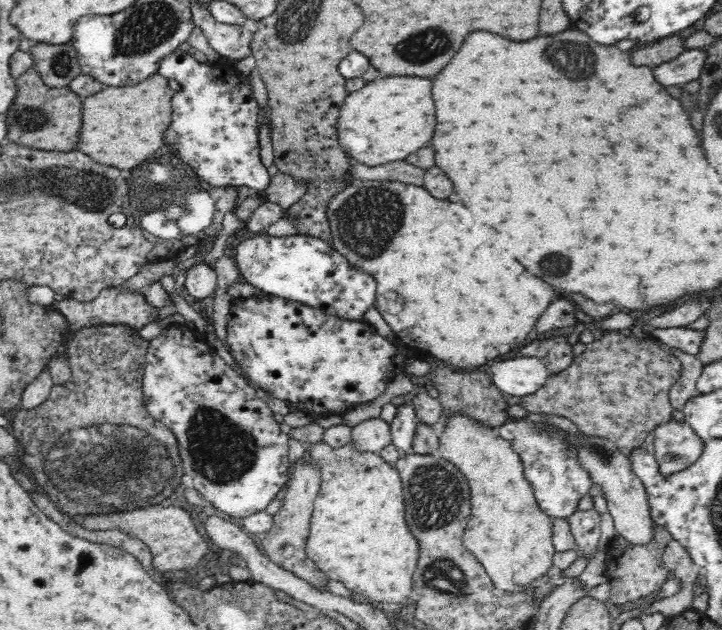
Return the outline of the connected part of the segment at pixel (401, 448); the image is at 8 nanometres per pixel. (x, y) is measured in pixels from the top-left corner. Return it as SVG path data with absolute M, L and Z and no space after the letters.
M405 403L398 405L397 411L396 417L389 424L391 442L394 443L401 456L404 456L412 453L411 446L420 421L412 405Z

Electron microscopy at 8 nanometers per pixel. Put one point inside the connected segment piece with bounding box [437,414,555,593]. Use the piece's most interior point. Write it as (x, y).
(511, 537)

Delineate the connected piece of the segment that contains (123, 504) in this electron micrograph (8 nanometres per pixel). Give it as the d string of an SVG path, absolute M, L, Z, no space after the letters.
M123 324L82 327L72 334L70 340L66 356L71 368L71 377L64 384L52 386L48 398L40 406L30 410L15 410L10 414L12 426L9 429L14 437L18 439L18 443L24 444L26 448L27 453L23 458L24 465L34 474L39 491L44 493L60 511L71 517L76 514L86 516L88 513L124 512L147 507L148 505L160 504L160 501L168 498L180 484L180 477L183 475L183 464L176 435L166 425L153 418L147 412L142 398L145 355L149 342L140 337L137 329L130 329L128 325Z

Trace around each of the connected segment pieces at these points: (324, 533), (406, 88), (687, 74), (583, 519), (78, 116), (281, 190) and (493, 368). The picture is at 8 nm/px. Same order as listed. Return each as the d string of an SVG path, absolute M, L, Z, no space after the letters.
M322 440L320 442L309 444L307 450L308 454L310 454L310 461L319 468L321 474L321 485L318 491L318 496L316 496L316 500L314 500L314 506L310 518L310 536L308 536L306 544L307 556L318 565L318 569L322 569L322 572L326 573L326 576L330 580L338 580L338 582L342 582L342 584L354 592L354 594L358 592L358 594L362 594L362 596L378 602L395 603L406 600L406 596L410 594L410 588L412 588L412 574L414 574L414 568L416 568L416 562L418 562L420 546L418 546L418 540L416 540L416 538L412 536L412 532L408 530L406 520L404 520L405 496L403 495L403 484L400 473L393 465L386 463L382 458L382 455L379 453L360 452L354 447L354 443L352 442L345 444L340 448L332 448Z
M380 76L347 95L336 132L341 149L368 166L402 160L430 142L434 134L432 80L418 76Z
M701 48L685 50L676 58L654 68L654 76L664 86L676 86L696 80L705 67L706 51Z
M593 508L585 511L574 511L572 516L566 518L578 549L581 550L583 557L588 559L588 562L599 551L600 516L601 514Z
M29 68L16 81L16 96L10 104L7 142L26 145L43 151L70 152L76 150L82 126L83 99L69 87L50 87L37 70Z
M277 173L262 192L266 201L279 204L284 210L298 202L306 194L308 183L304 179L296 181L292 175Z
M515 357L492 362L488 373L492 382L506 395L525 397L543 386L550 373L538 358Z

